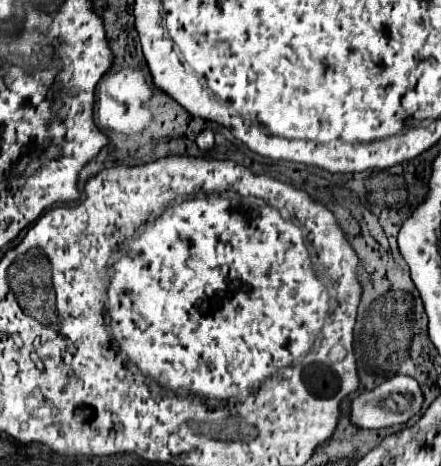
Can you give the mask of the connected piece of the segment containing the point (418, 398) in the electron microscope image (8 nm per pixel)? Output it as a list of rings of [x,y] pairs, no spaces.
[[[394,375],[392,379],[386,379],[376,389],[360,393],[352,401],[352,423],[364,429],[382,429],[392,425],[404,425],[414,415],[420,413],[424,403],[424,393],[420,389],[420,383],[410,375]]]

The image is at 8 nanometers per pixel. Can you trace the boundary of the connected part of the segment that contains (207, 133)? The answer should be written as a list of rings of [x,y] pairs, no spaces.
[[[210,127],[202,129],[202,131],[198,133],[198,137],[196,137],[196,143],[198,143],[198,147],[200,147],[202,151],[212,149],[212,145],[214,145],[214,133],[212,133],[212,129],[210,129]]]

